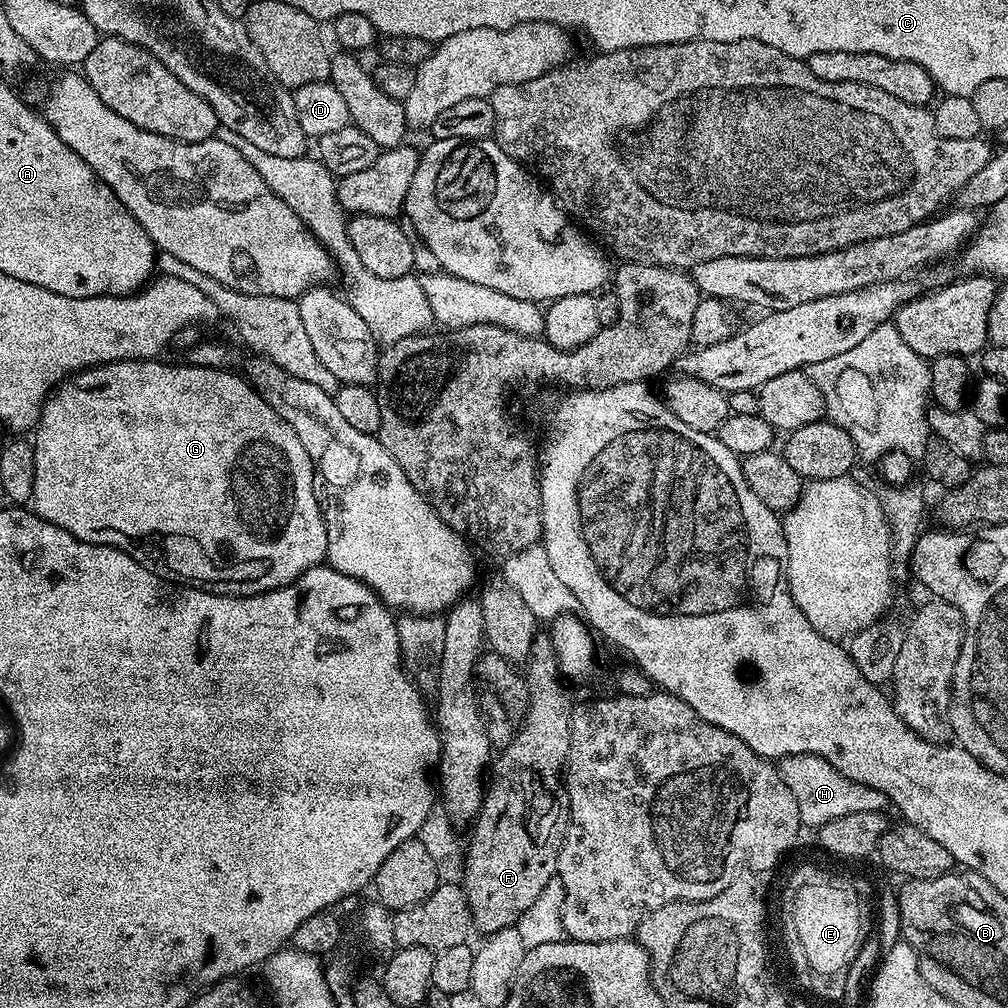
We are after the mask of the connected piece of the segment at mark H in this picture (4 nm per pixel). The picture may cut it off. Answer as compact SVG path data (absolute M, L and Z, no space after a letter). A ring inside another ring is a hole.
M798 754L786 756L779 761L780 777L790 786L794 798L798 802L798 814L801 825L819 826L834 818L842 818L846 814L862 814L863 812L884 812L890 801L886 794L874 790L866 784L846 778L830 762L821 756Z

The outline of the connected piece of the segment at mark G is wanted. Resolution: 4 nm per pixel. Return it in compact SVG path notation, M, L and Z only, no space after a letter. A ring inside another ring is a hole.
M149 358L146 360L119 360L113 364L97 364L94 368L86 368L82 372L69 376L45 399L40 409L40 423L34 429L36 457L34 458L34 494L30 504L36 515L42 517L46 522L50 522L54 526L74 534L74 538L78 538L82 542L108 544L111 548L120 548L123 552L128 552L139 564L144 564L147 568L151 568L156 575L164 577L169 582L179 582L184 586L199 586L205 592L217 592L219 596L256 596L260 592L273 592L275 588L294 583L302 574L306 574L306 570L321 567L325 563L328 554L324 513L321 512L314 494L312 459L310 454L306 454L306 446L302 446L302 441L298 438L298 434L294 434L290 422L286 422L278 415L252 389L252 385L248 383L243 375L237 374L235 376L234 373L228 372L229 370L224 368L198 368L195 366L179 368L176 364L163 364L162 361L163 359L160 358Z

